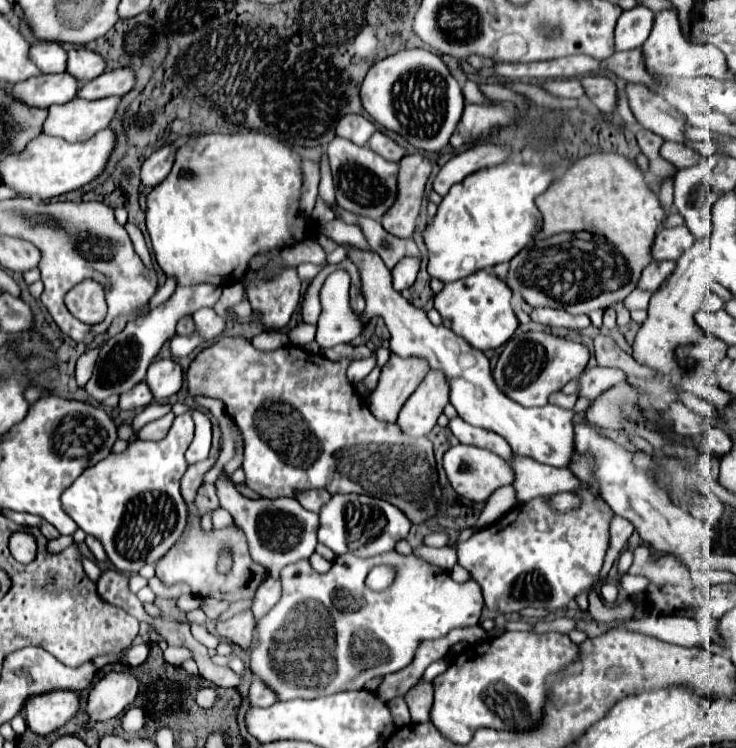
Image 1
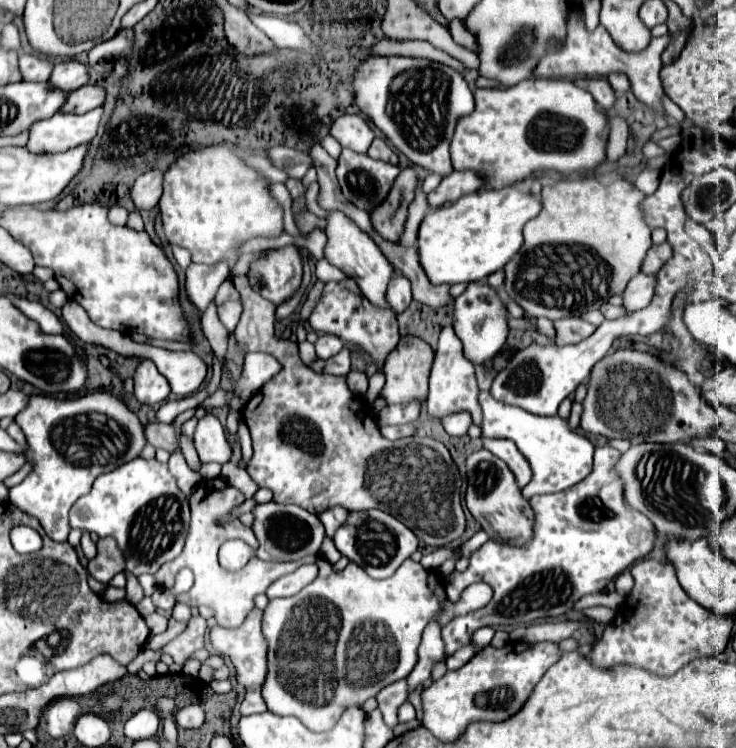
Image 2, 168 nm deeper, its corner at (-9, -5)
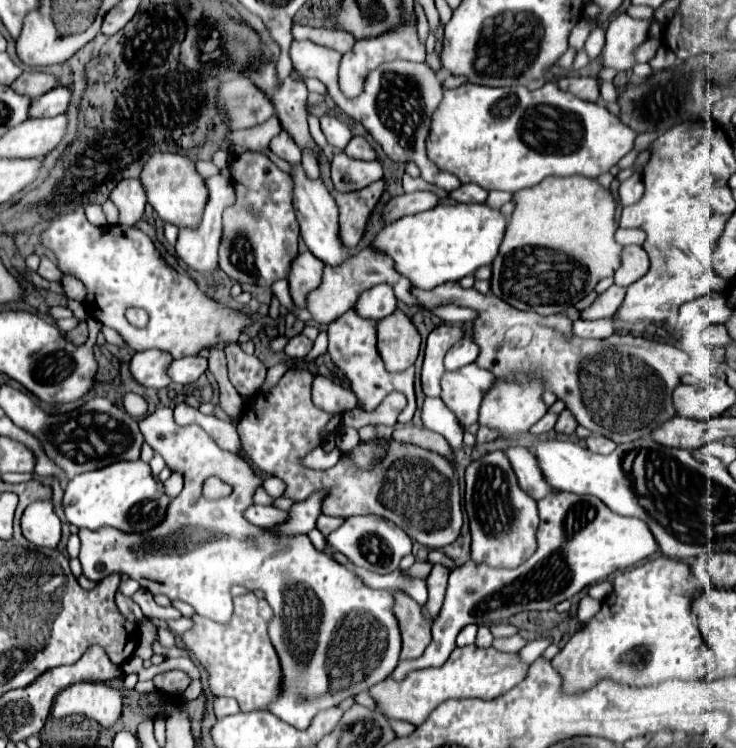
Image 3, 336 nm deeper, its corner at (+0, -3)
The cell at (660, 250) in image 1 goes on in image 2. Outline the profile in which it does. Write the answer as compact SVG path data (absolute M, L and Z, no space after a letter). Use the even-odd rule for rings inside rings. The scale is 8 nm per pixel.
M668 243L652 245L652 247L648 249L648 255L646 255L646 259L644 259L640 271L646 273L646 275L658 273L658 269L670 259L670 255L672 255L672 251L670 251L670 245L668 245Z

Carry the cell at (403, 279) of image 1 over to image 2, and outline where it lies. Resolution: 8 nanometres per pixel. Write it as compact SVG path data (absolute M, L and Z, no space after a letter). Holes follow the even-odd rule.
M394 275L388 283L386 303L394 313L402 313L412 303L412 287L404 275Z

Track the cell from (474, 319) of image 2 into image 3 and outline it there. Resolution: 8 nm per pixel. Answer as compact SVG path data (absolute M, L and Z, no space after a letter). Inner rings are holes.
M465 335L465 337L463 337L461 341L457 341L457 345L453 345L453 347L449 349L449 353L445 355L445 369L447 369L447 371L455 371L455 369L459 369L459 367L463 367L463 365L469 365L469 363L473 363L473 361L477 359L477 355L479 355L479 347L475 345L473 337Z

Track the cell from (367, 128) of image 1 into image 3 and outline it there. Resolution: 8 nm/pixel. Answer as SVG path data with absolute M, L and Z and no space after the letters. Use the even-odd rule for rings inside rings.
M321 117L321 131L333 147L345 149L345 145L353 139L353 131L341 123L337 117Z

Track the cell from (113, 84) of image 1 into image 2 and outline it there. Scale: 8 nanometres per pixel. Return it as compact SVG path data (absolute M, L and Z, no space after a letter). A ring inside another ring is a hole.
M82 85L76 91L70 91L66 97L66 103L60 111L64 113L86 113L90 109L100 107L104 101L104 89L94 85Z

